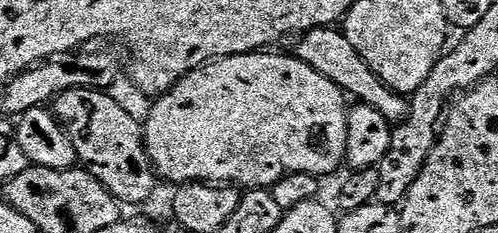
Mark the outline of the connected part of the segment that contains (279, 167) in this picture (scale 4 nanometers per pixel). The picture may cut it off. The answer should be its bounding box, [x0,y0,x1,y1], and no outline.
[145,53,349,189]

